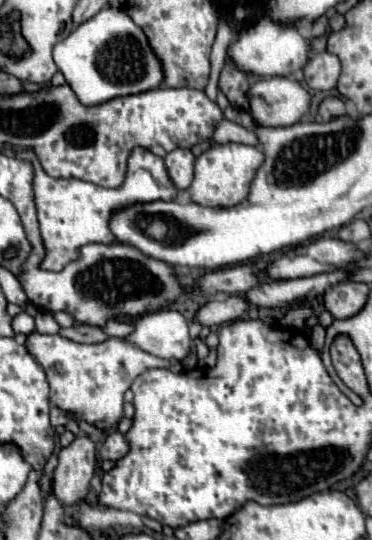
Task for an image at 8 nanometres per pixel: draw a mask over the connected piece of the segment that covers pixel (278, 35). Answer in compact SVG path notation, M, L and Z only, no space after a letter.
M262 16L256 24L244 28L228 48L228 56L234 64L244 72L254 72L254 76L290 76L308 64L310 54L310 42L300 36L294 24L282 24L270 16Z

